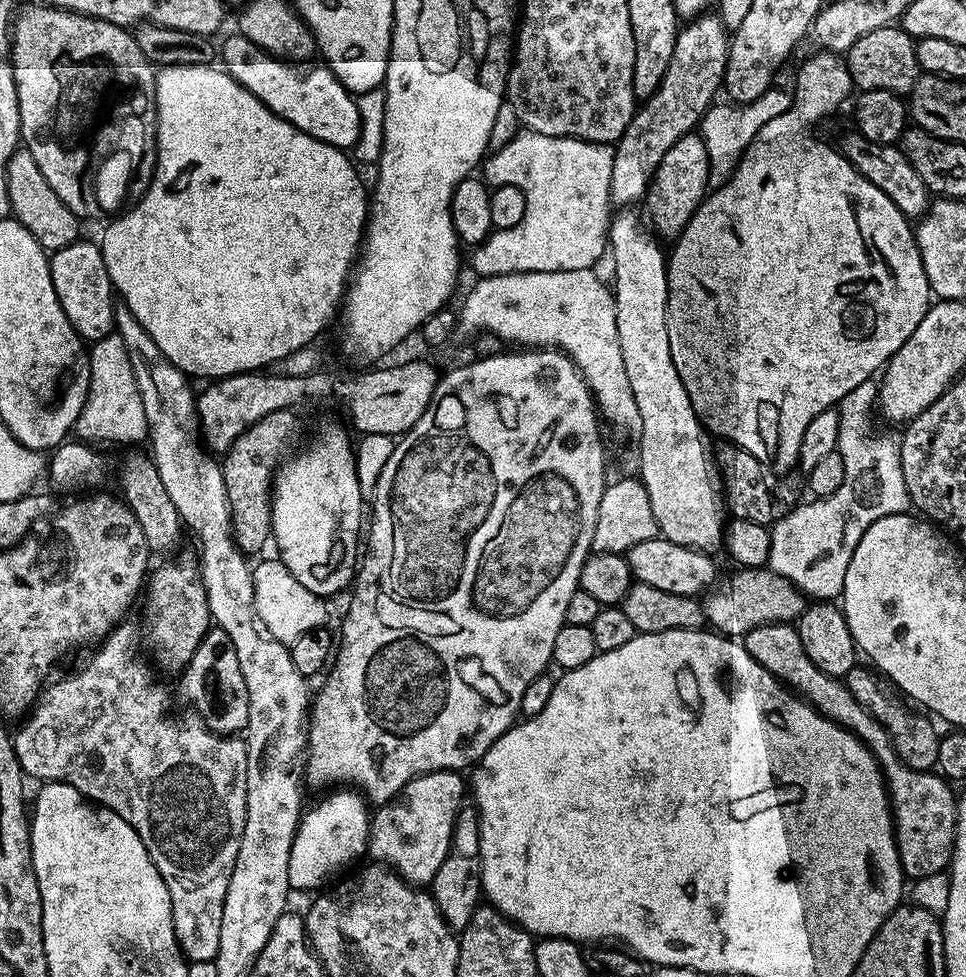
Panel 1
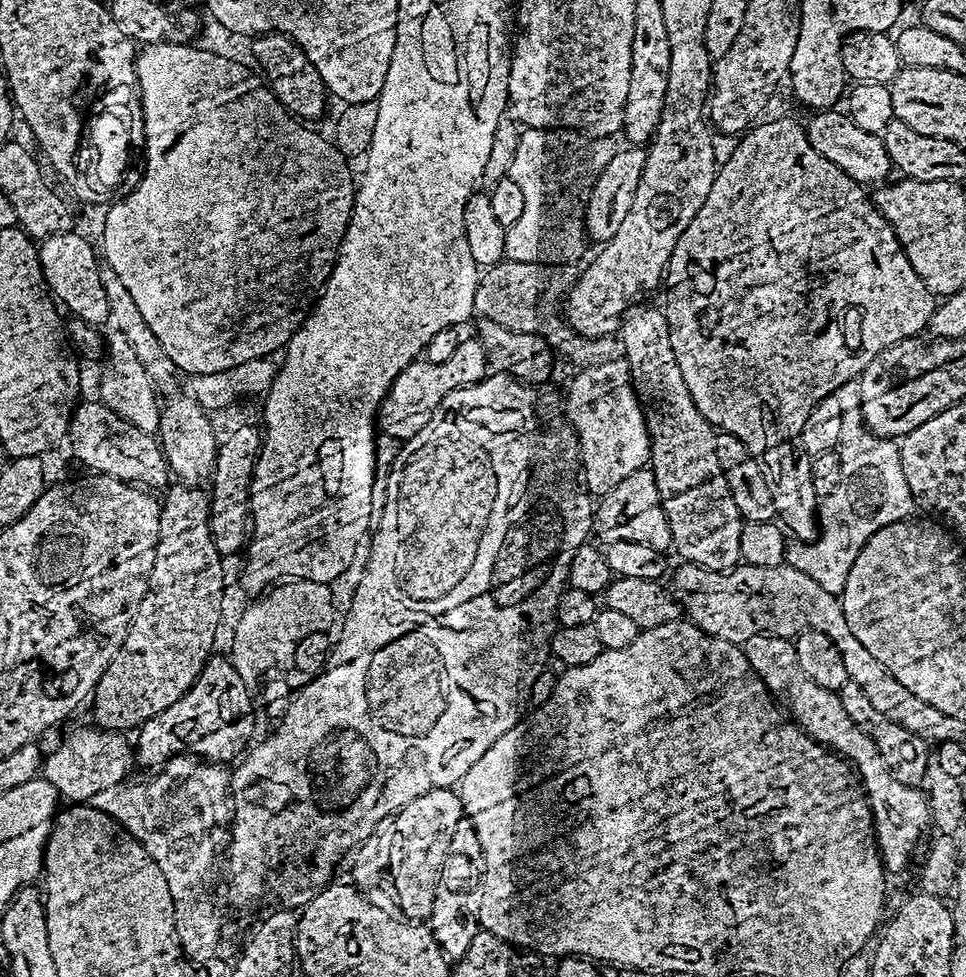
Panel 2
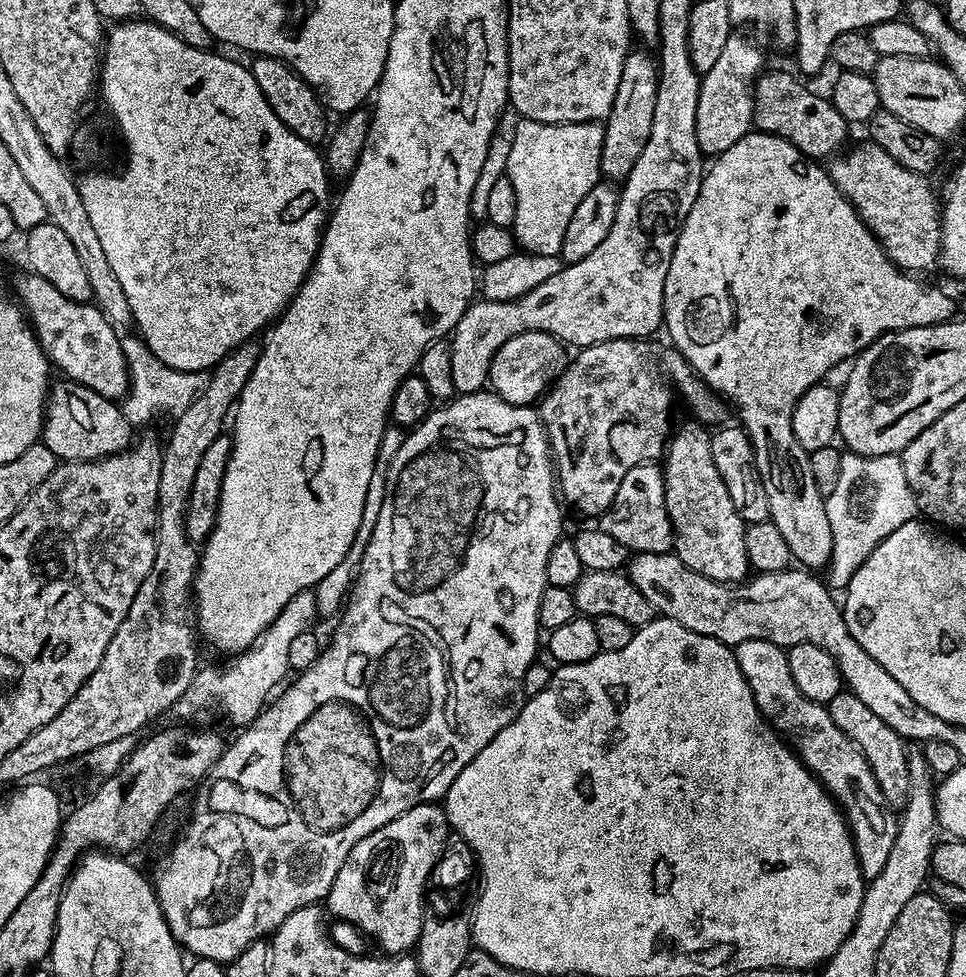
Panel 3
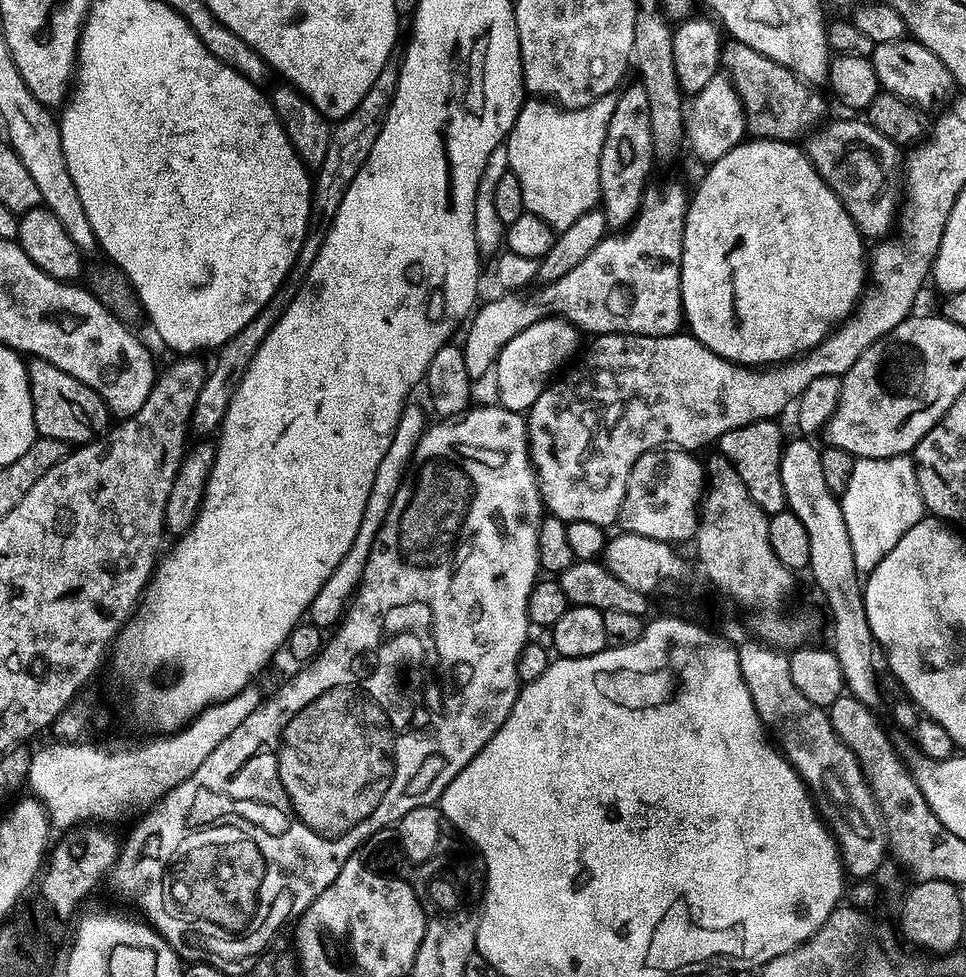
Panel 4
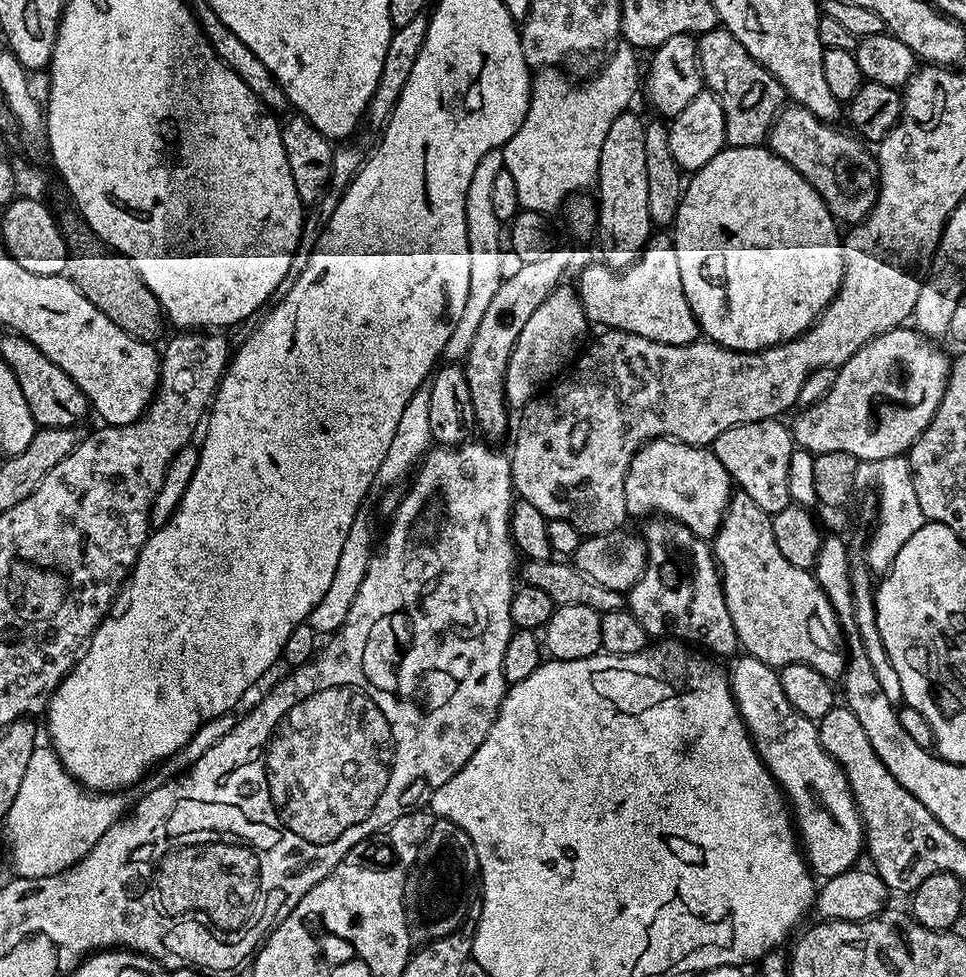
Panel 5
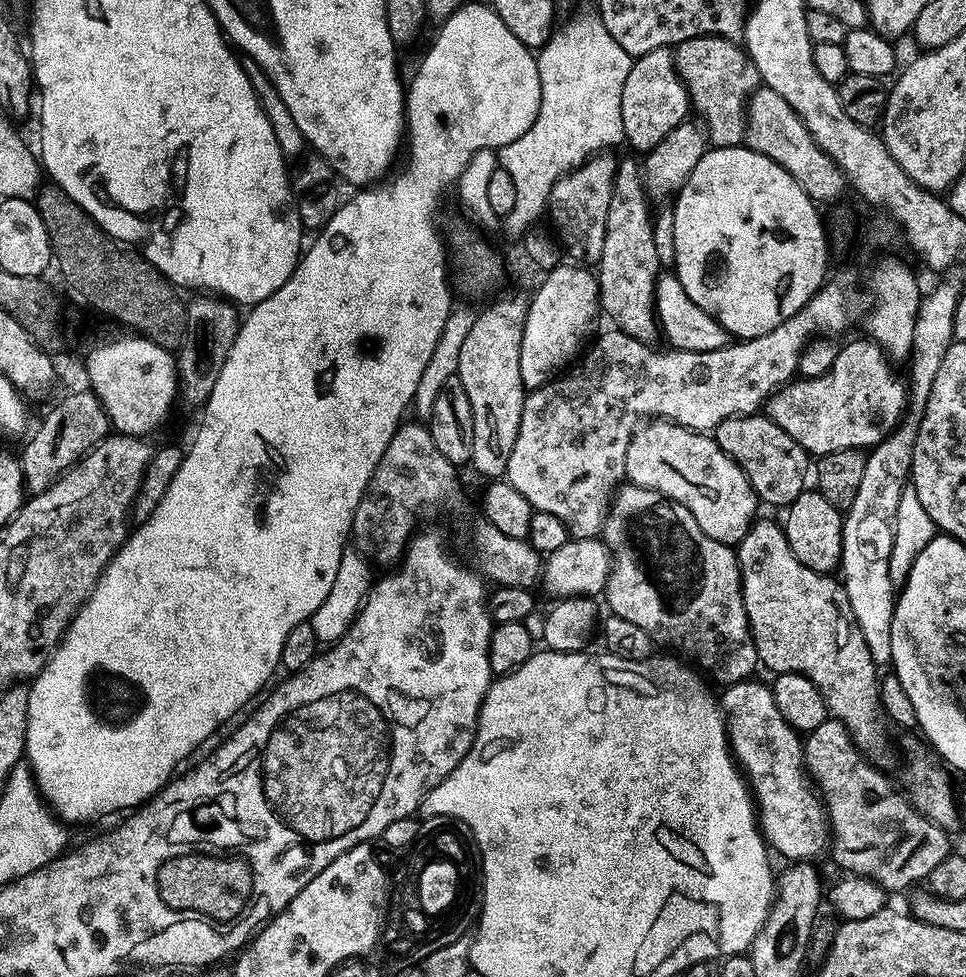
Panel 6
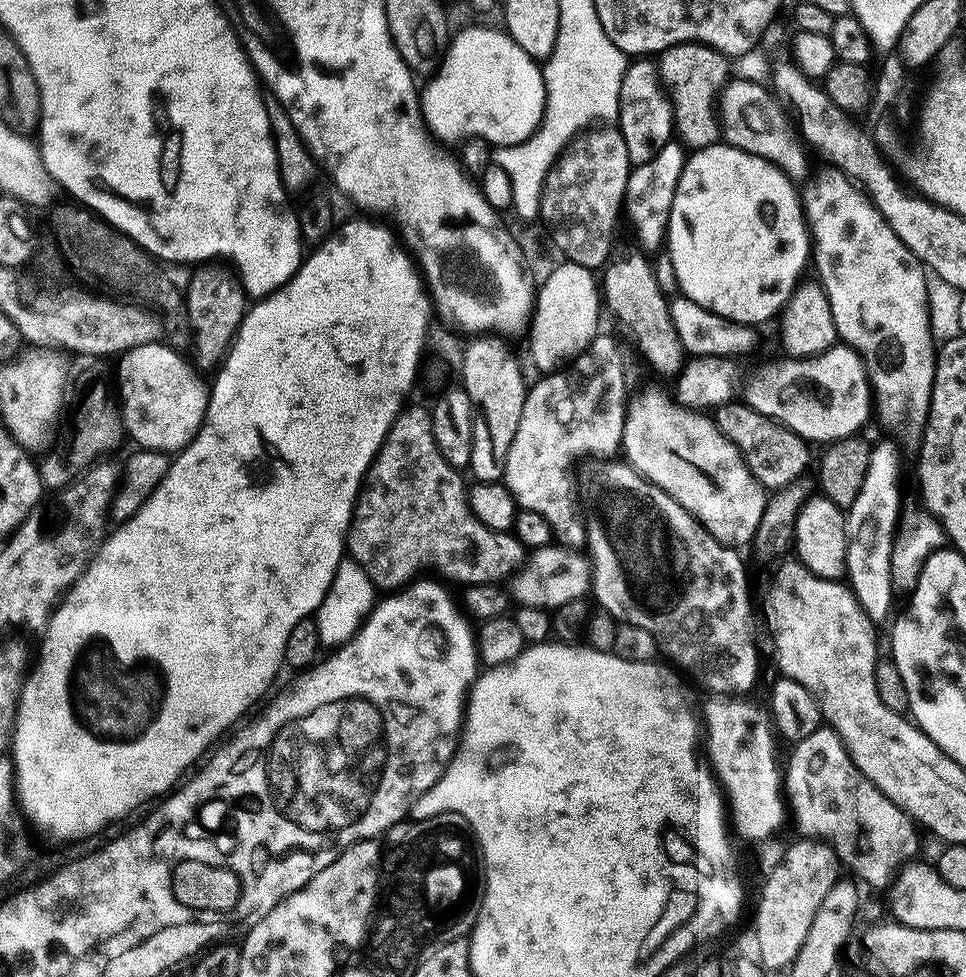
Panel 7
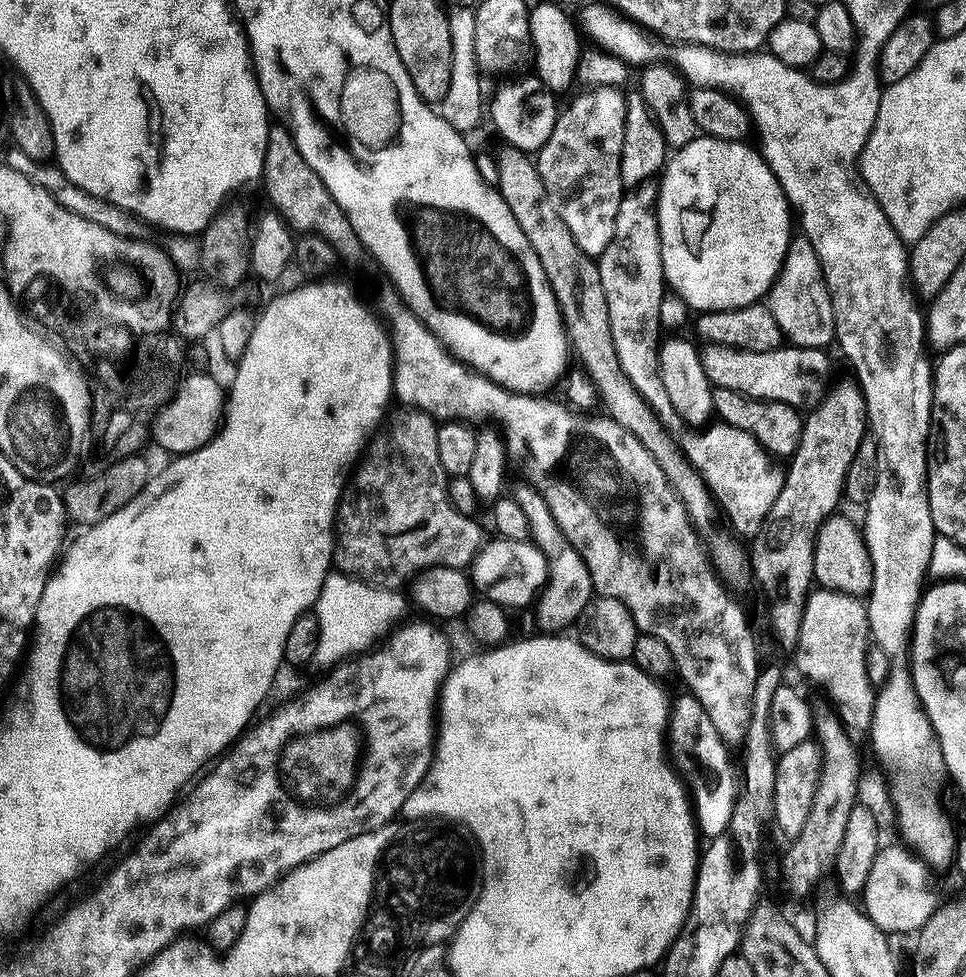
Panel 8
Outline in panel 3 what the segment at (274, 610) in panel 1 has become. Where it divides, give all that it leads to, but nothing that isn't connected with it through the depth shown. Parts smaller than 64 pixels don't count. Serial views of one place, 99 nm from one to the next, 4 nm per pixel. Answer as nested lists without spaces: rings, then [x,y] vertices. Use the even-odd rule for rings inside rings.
[[[315,591],[300,592],[284,607],[282,614],[259,640],[247,652],[241,652],[233,659],[236,661],[225,672],[201,667],[192,679],[191,686],[182,694],[182,698],[174,702],[170,709],[171,715],[180,719],[177,721],[192,722],[195,721],[192,720],[195,716],[204,716],[217,708],[222,715],[229,716],[234,723],[240,724],[239,726],[251,724],[253,720],[258,719],[269,703],[273,695],[272,688],[279,689],[285,683],[284,675],[289,675],[290,642],[294,642],[298,634],[309,631],[315,620],[318,620]]]

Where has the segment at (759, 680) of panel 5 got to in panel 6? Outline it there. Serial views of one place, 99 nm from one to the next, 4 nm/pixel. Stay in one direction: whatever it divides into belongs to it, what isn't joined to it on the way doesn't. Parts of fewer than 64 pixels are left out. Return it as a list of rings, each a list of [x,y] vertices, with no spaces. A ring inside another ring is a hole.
[[[749,678],[727,685],[723,692],[722,711],[726,717],[732,755],[754,793],[758,823],[765,841],[785,861],[815,861],[815,856],[829,851],[830,825],[821,793],[814,787],[804,766],[801,733],[782,718],[782,710],[778,710],[767,683],[759,684],[756,678]]]

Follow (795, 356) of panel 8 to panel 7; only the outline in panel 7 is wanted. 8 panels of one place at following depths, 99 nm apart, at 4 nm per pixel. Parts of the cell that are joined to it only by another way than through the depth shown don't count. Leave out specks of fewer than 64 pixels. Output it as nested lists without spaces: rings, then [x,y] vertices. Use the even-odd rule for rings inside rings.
[[[833,346],[818,356],[783,359],[772,360],[749,374],[744,384],[743,403],[758,410],[758,414],[766,414],[771,420],[787,425],[792,432],[797,432],[803,440],[809,442],[837,442],[861,431],[860,427],[868,420],[868,412],[870,416],[873,411],[874,397],[864,362],[855,350],[847,346]]]

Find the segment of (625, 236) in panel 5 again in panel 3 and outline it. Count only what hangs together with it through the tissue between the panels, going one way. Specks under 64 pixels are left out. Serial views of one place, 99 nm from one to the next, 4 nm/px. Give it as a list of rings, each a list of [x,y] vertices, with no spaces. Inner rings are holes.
[[[629,51],[622,66],[618,94],[614,94],[614,106],[610,106],[610,114],[603,121],[604,141],[600,171],[609,181],[623,182],[626,179],[630,170],[634,170],[634,162],[638,162],[638,154],[642,154],[642,146],[646,146],[646,138],[650,138],[650,126],[654,126],[657,75],[658,64],[653,53],[651,56],[648,52]]]

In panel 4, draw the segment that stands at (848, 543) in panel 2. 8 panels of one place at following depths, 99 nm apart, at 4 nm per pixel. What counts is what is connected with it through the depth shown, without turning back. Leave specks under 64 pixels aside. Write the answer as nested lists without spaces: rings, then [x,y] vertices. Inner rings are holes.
[[[908,454],[877,460],[853,459],[850,482],[839,501],[846,534],[850,534],[854,566],[860,574],[873,572],[878,562],[894,550],[898,538],[926,516],[916,481],[916,465]]]

